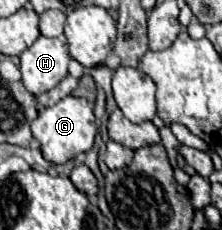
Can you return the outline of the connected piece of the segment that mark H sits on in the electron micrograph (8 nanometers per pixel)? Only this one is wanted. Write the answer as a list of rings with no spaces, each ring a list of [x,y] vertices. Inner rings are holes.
[[[39,36],[19,58],[23,86],[35,96],[55,88],[67,76],[67,64],[71,60],[67,44],[61,38],[47,36]]]

